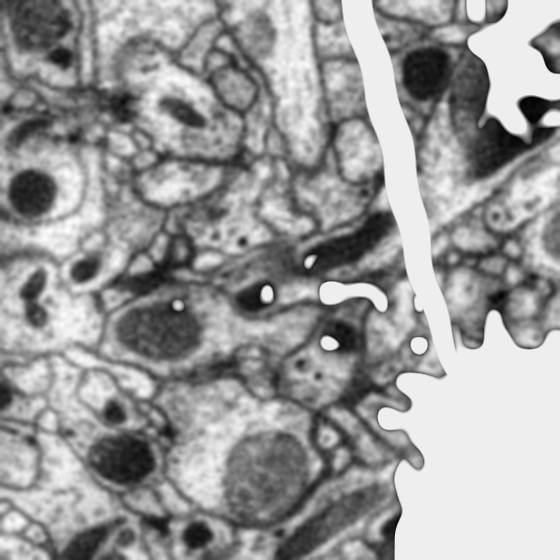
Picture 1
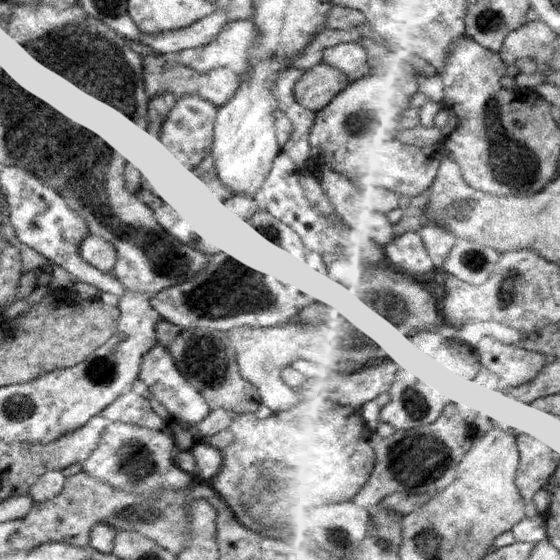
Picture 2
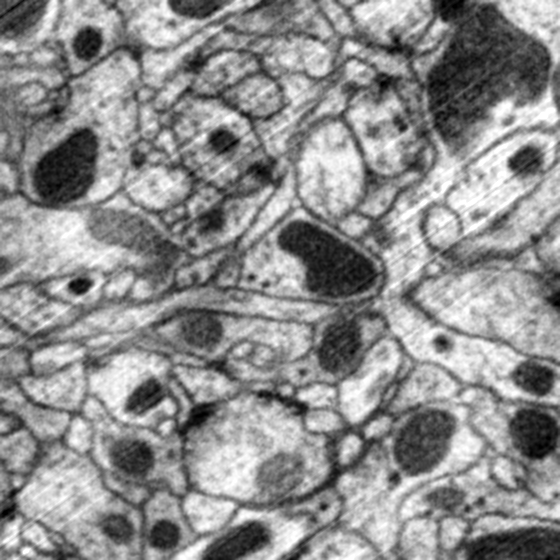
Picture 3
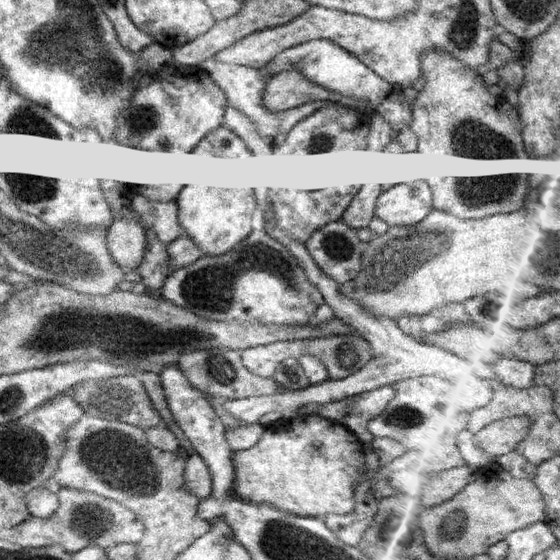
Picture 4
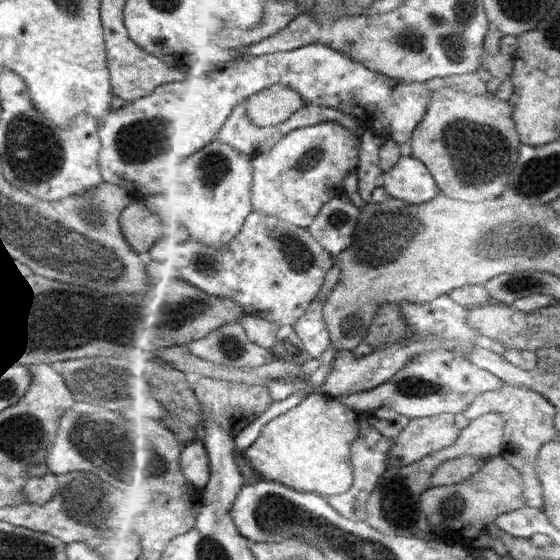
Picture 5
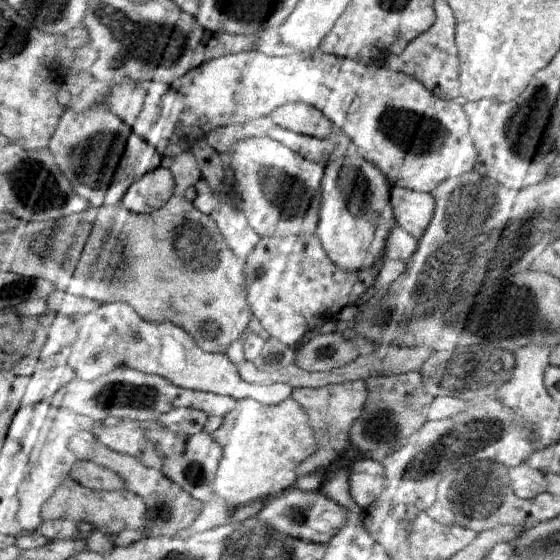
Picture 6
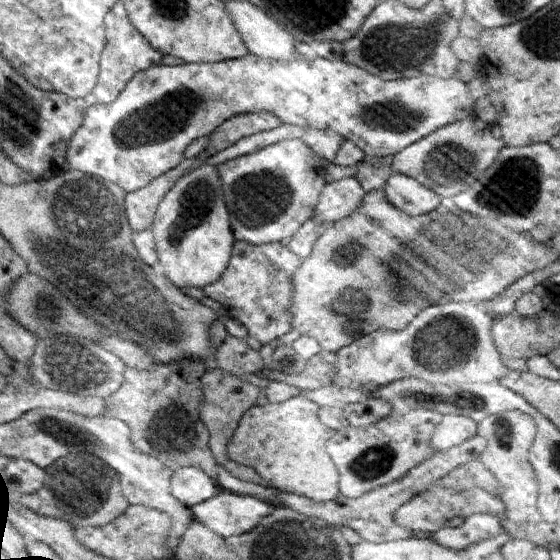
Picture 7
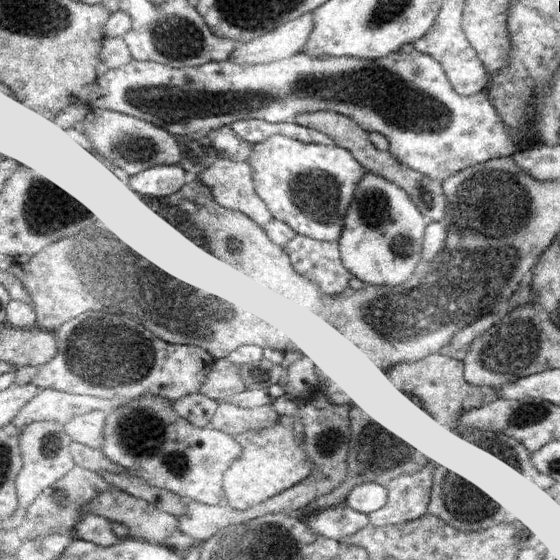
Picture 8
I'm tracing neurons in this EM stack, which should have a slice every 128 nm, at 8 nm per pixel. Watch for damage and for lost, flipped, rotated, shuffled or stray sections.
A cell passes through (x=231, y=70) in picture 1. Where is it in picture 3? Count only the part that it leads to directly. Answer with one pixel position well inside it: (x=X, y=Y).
(x=259, y=96)

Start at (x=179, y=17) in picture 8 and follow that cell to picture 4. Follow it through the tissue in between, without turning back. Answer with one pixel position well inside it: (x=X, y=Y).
(x=458, y=20)

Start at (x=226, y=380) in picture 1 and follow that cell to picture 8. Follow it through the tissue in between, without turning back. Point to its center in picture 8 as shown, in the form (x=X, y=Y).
(x=270, y=463)

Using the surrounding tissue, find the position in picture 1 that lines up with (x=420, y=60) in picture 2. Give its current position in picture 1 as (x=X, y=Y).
(x=136, y=87)

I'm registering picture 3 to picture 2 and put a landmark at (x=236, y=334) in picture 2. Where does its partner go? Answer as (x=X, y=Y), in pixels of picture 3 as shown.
(x=314, y=315)

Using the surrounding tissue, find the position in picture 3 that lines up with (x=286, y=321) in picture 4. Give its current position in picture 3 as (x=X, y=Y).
(x=269, y=298)

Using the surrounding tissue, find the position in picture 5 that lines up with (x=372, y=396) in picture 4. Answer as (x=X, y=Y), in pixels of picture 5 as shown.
(x=377, y=367)

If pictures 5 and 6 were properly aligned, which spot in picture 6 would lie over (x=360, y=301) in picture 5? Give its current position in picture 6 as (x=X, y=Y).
(x=200, y=308)

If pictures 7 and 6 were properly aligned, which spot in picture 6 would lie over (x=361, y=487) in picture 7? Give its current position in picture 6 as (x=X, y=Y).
(x=198, y=487)

